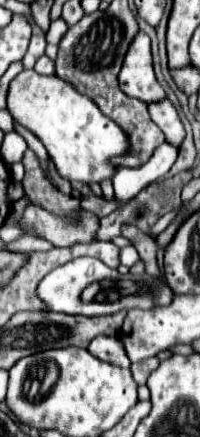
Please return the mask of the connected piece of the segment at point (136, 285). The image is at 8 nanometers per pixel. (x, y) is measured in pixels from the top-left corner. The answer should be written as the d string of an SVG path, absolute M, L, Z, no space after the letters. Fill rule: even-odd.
M74 258L72 262L52 270L38 286L38 296L48 304L48 310L64 312L64 314L84 314L84 316L102 316L102 314L116 314L120 310L152 310L156 306L168 306L172 302L174 292L172 288L158 276L148 274L126 274L122 276L118 270L108 268L98 258ZM96 284L96 296L84 300L84 290Z

